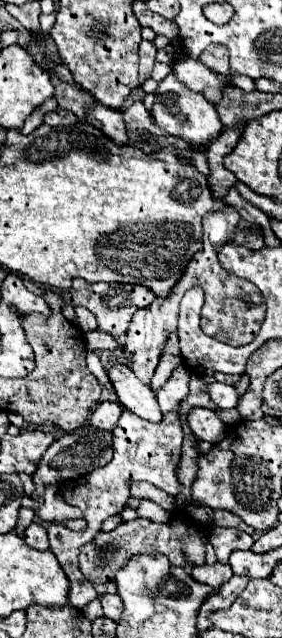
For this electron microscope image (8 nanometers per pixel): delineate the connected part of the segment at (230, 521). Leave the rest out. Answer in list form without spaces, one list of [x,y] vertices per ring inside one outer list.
[[[216,511],[214,513],[214,523],[218,527],[236,527],[240,531],[246,531],[248,535],[254,535],[254,529],[252,527],[248,527],[240,517],[236,517],[236,515],[228,513],[228,511]]]

